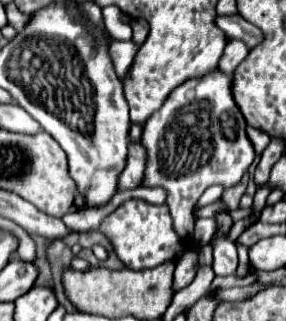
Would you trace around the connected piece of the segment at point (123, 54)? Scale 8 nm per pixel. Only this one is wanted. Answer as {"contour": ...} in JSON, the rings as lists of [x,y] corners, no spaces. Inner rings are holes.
{"contour":[[[111,41],[109,45],[109,53],[111,53],[111,59],[113,59],[113,65],[115,65],[115,71],[117,75],[123,79],[127,75],[127,71],[131,69],[133,65],[133,59],[139,51],[139,45],[133,43],[133,41]]]}

